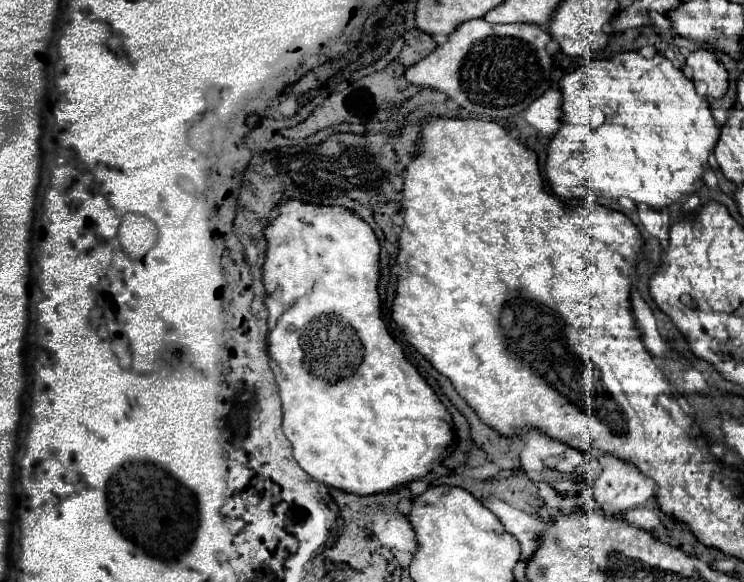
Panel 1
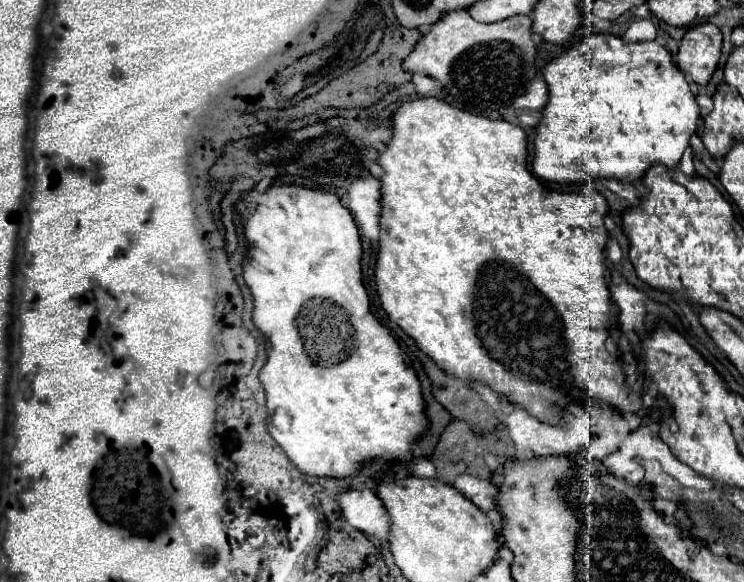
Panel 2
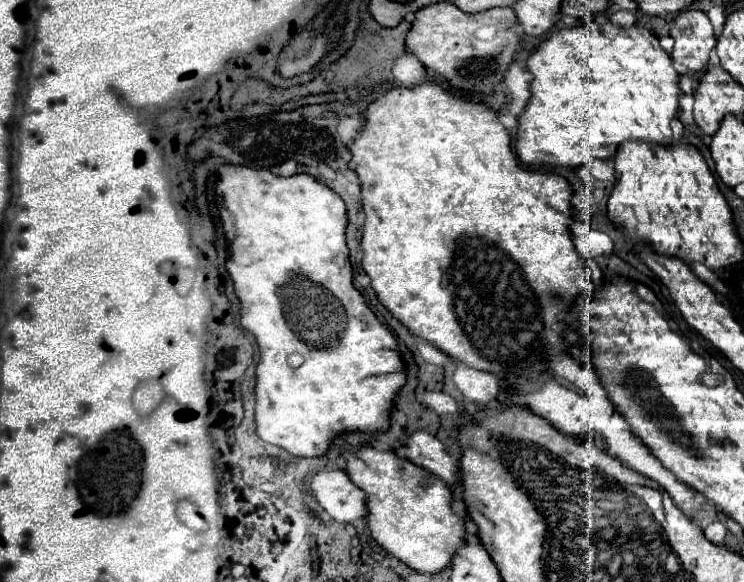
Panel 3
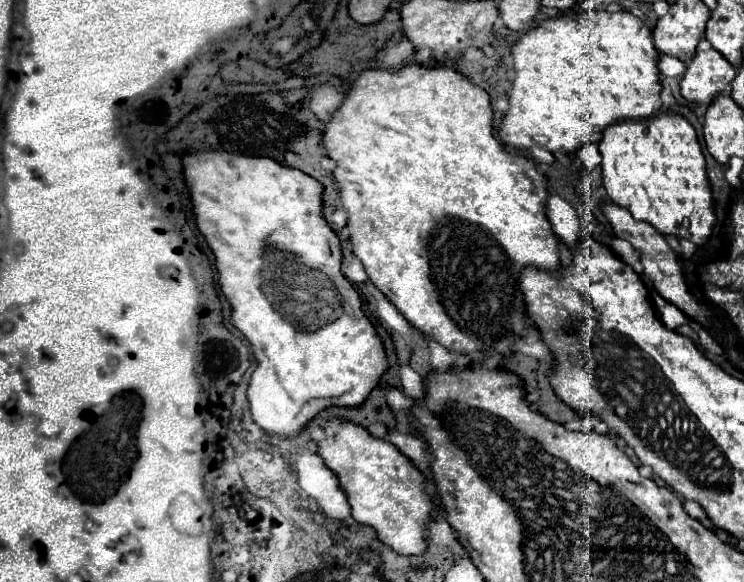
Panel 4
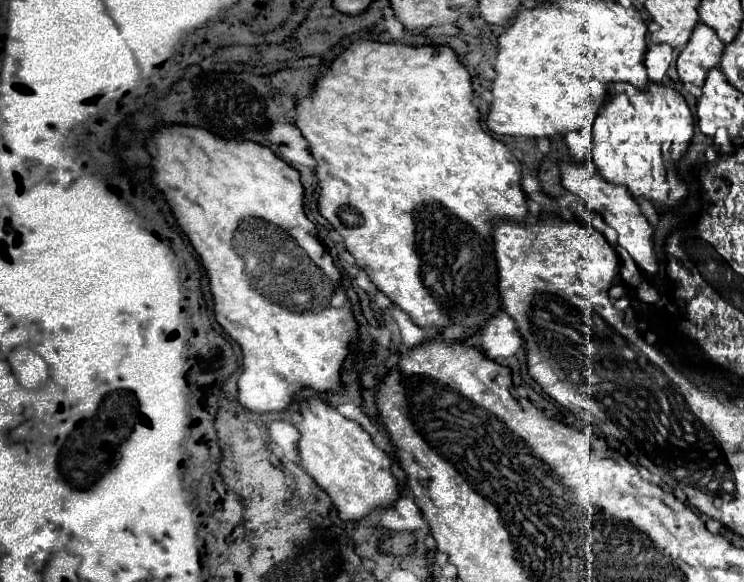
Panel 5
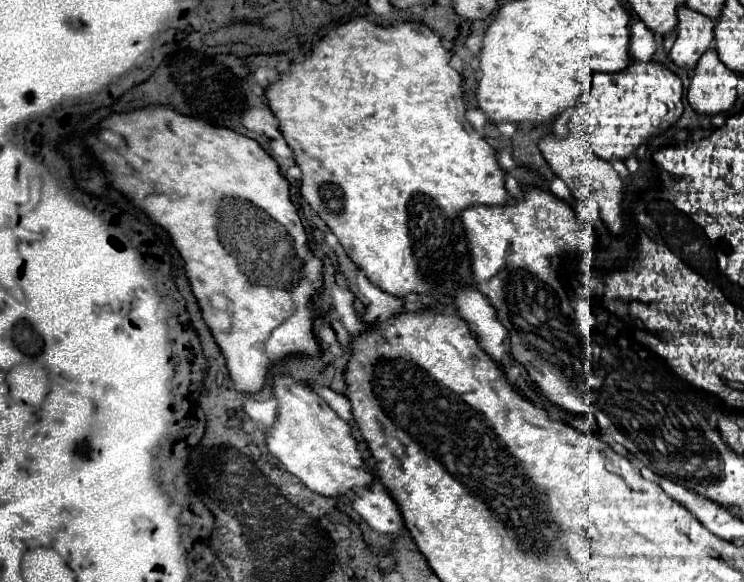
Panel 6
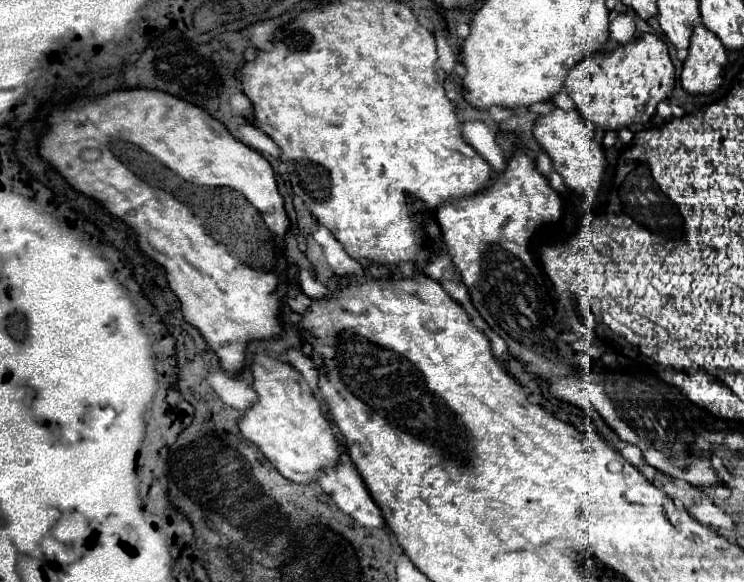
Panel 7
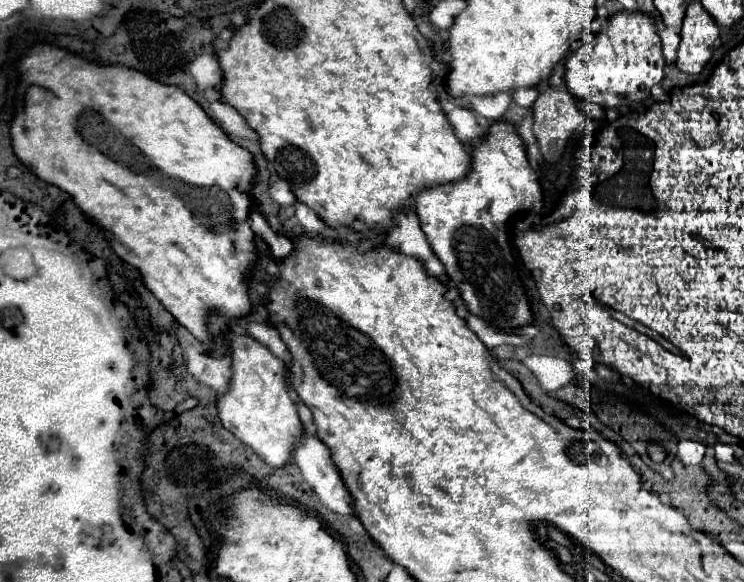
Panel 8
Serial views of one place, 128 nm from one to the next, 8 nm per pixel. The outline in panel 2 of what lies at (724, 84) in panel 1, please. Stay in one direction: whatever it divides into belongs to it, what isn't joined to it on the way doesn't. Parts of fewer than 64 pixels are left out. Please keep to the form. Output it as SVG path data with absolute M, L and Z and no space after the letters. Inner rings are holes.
M710 22L692 24L680 40L676 54L678 68L688 72L696 84L706 84L716 70L720 58L722 34Z

